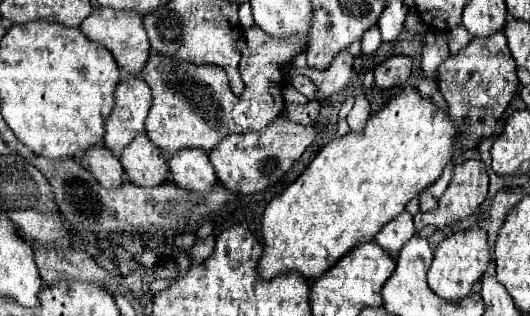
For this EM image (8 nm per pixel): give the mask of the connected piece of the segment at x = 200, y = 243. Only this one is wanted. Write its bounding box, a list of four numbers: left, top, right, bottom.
[190,235,215,263]

